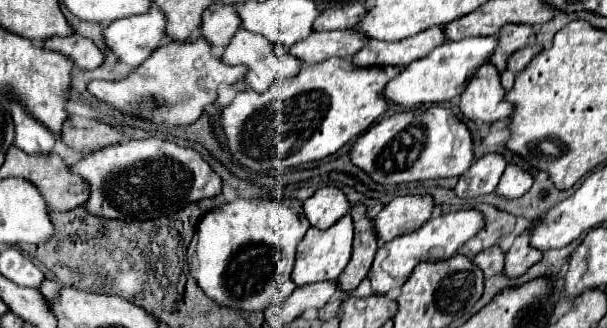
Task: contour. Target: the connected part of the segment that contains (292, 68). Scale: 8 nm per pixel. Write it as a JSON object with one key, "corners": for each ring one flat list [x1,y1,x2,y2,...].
{"corners":[[240,28,236,32,236,36,230,40,230,44,226,46,226,52,222,56,222,60,226,60,226,64,244,64,248,66,248,74,246,74,246,82,256,90,256,92,264,92,270,88,270,84,274,80,288,80,292,76,296,76,302,68,302,62,296,60,296,56,292,54,282,54,278,56,274,52,274,44,268,42,264,36,260,34,254,34,254,32,248,32,246,28]]}

